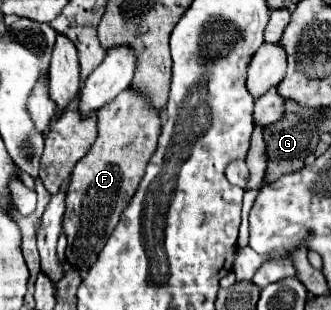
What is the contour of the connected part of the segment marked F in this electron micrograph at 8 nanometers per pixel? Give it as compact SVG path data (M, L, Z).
M126 89L98 113L98 137L90 151L76 163L70 185L66 189L66 211L62 217L62 231L68 237L66 263L80 271L84 277L94 265L108 237L120 221L122 211L128 207L136 193L148 159L156 151L162 119L150 109L148 101L134 89Z

